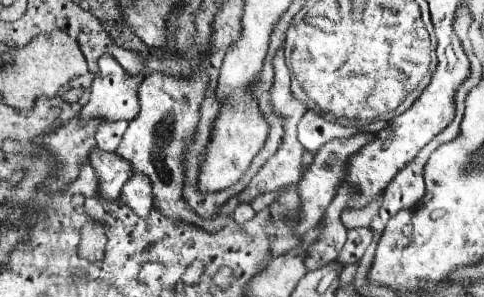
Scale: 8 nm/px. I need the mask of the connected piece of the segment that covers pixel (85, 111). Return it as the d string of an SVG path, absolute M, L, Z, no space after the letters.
M103 54L99 58L99 76L91 86L91 100L81 108L79 118L83 122L89 118L105 118L107 122L135 118L139 112L139 84L143 78L143 74L129 74L111 54Z

